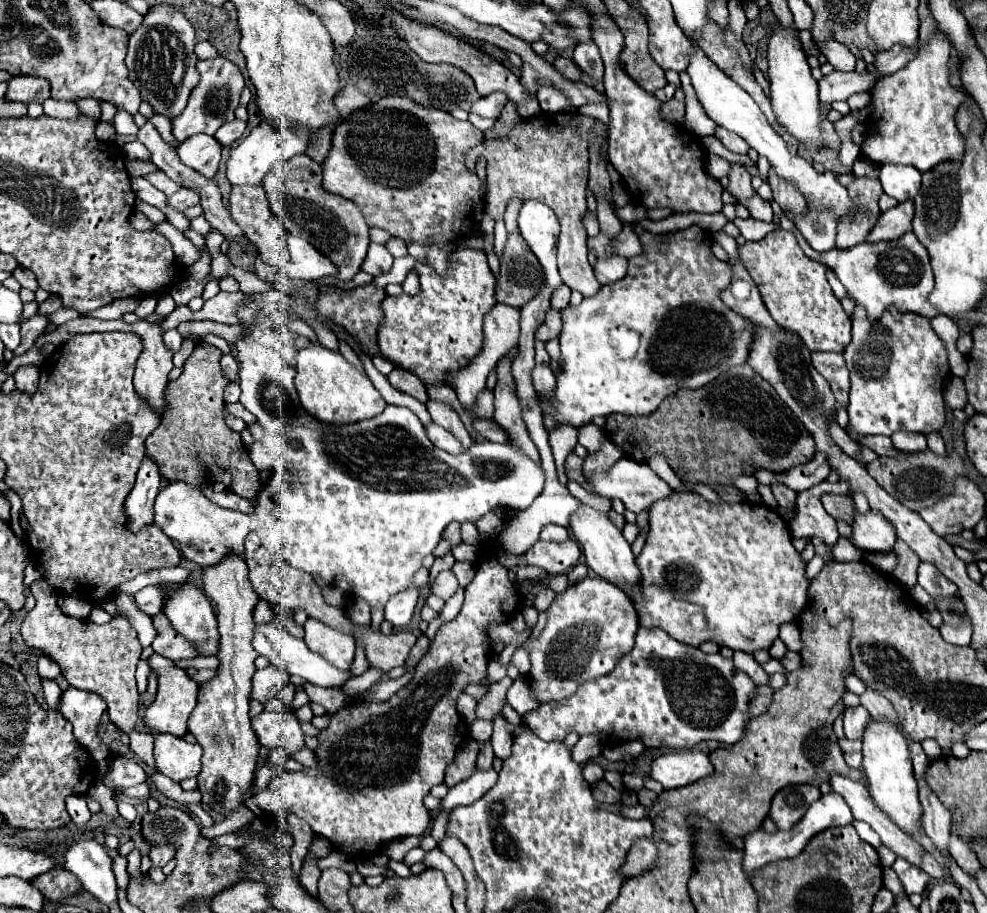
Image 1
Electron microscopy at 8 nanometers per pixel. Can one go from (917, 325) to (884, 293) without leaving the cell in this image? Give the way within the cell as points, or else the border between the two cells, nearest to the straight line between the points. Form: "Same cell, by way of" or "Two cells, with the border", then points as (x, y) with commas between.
Two cells, with the border (874, 322), (882, 318), (883, 312), (889, 306), (895, 306), (900, 313), (920, 314), (930, 319)

